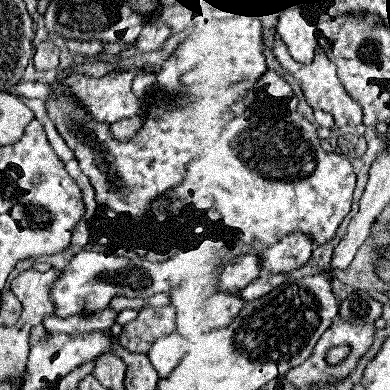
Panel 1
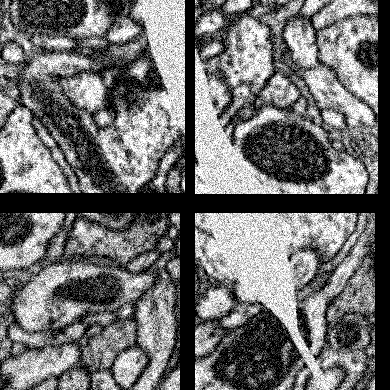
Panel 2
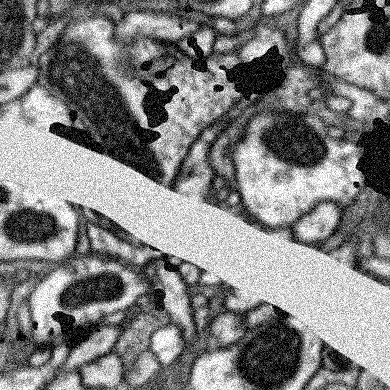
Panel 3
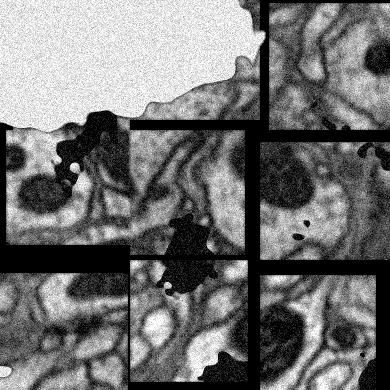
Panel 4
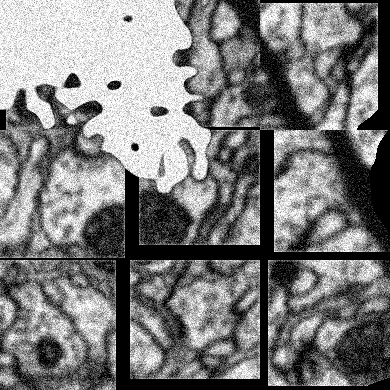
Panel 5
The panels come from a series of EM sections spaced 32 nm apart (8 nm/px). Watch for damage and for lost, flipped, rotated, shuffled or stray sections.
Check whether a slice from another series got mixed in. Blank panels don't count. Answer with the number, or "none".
none

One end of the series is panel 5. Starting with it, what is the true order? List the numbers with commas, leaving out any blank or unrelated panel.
5, 1, 2, 4, 3

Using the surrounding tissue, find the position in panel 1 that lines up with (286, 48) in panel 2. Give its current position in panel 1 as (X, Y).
(283, 44)

